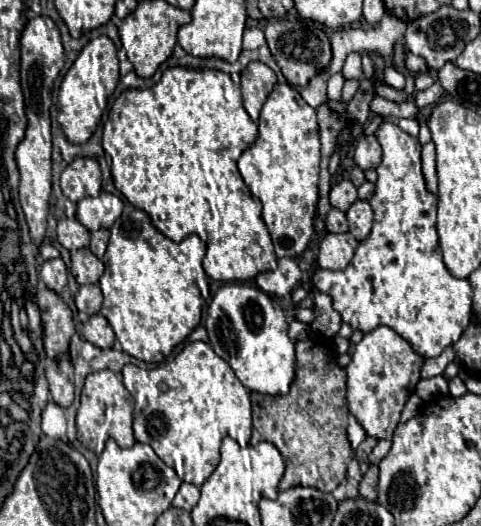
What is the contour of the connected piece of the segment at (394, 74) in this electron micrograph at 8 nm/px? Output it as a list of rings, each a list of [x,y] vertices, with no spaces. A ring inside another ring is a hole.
[[[392,67],[384,69],[384,80],[388,85],[396,89],[403,89],[406,82],[405,76]]]

